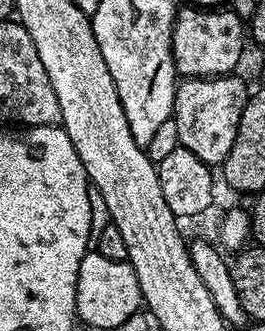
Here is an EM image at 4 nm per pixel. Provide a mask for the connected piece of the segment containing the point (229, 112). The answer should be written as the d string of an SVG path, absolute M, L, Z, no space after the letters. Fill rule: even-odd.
M237 76L189 77L175 87L173 119L177 123L179 144L210 167L222 166L229 151L233 151L233 143L237 143L237 127L241 127L241 115L249 96L246 83Z

